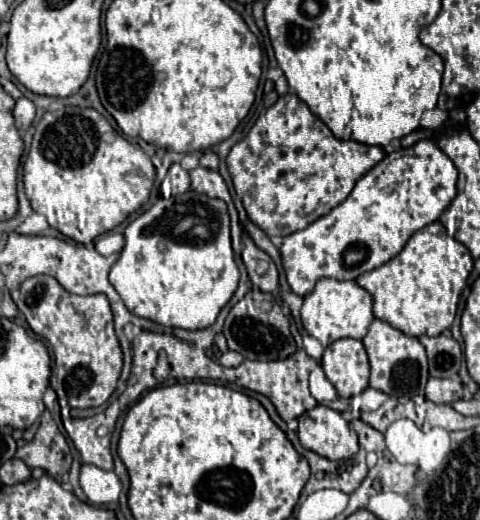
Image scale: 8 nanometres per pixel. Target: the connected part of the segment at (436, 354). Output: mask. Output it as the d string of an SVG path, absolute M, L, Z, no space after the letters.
M421 335L419 341L427 349L429 375L457 379L459 365L463 359L459 343L453 337L445 337L445 335L437 335L437 337Z

